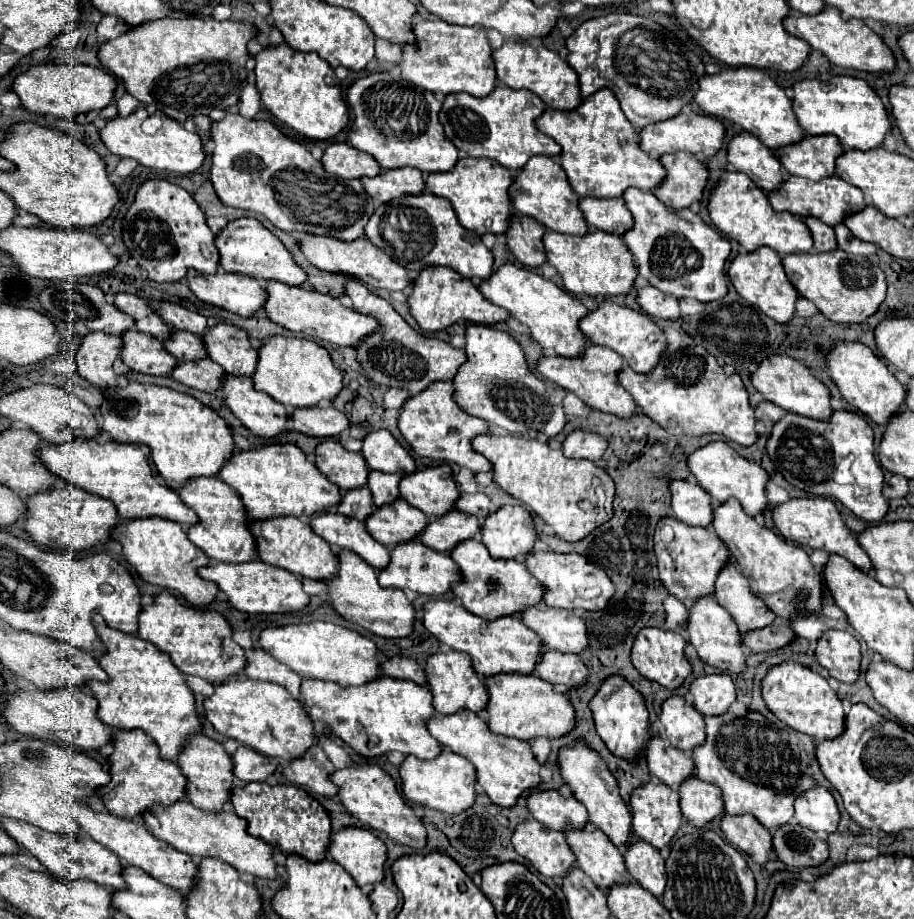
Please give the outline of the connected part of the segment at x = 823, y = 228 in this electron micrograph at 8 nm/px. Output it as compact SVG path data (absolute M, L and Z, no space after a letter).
M806 217L804 219L806 227L810 229L812 233L812 239L814 239L814 249L816 251L830 251L830 249L836 249L836 237L834 237L834 229L814 217Z

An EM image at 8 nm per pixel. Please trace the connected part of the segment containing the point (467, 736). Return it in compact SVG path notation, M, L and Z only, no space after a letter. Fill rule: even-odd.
M460 709L454 715L432 717L432 721L426 725L430 735L440 745L450 747L454 753L466 757L476 767L480 787L496 805L512 807L524 789L536 787L542 781L538 775L540 765L534 759L530 745L526 741L518 741L512 737L498 737L496 733L490 733L490 729L486 729L484 719L468 709Z

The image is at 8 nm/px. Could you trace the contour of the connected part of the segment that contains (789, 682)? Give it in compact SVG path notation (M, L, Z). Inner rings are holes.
M784 661L780 665L772 665L762 679L762 697L768 705L768 709L786 725L792 729L812 735L814 739L832 739L842 733L844 725L844 709L838 695L830 689L828 681L814 673L810 667Z

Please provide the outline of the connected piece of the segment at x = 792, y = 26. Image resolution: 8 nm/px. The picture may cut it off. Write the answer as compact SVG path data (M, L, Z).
M830 5L824 7L824 11L816 15L804 15L804 13L790 13L784 19L784 29L794 35L804 39L810 47L822 51L834 65L840 67L854 67L860 71L894 71L894 55L886 47L886 43L876 35L870 27L864 25L864 21L846 21L838 9L830 9Z

